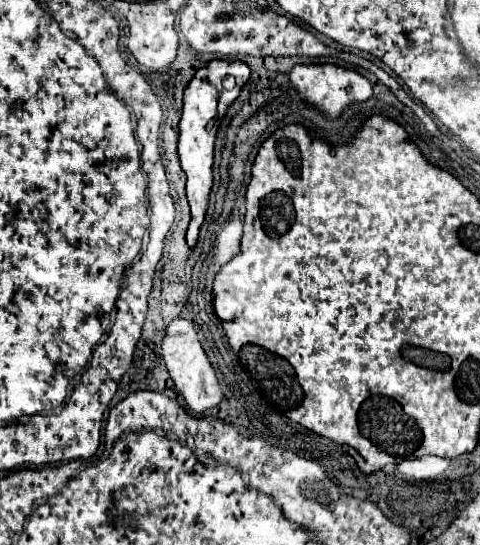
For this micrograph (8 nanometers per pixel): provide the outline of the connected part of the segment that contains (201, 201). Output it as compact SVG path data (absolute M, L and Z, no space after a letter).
M213 60L205 68L197 70L189 82L183 96L183 116L179 122L179 158L181 168L187 174L187 198L191 206L191 224L187 230L187 246L193 250L197 246L199 228L205 222L209 192L213 186L213 148L221 120L225 118L229 106L237 100L243 86L249 80L249 66L243 62L223 62Z

